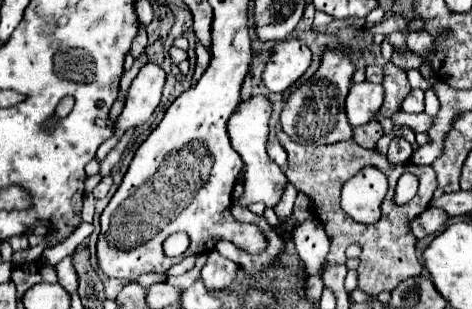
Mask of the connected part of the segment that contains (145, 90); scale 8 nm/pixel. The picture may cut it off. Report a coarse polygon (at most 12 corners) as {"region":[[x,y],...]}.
{"region":[[146,63],[128,89],[114,137],[96,151],[102,161],[126,129],[150,119],[166,73]]}

